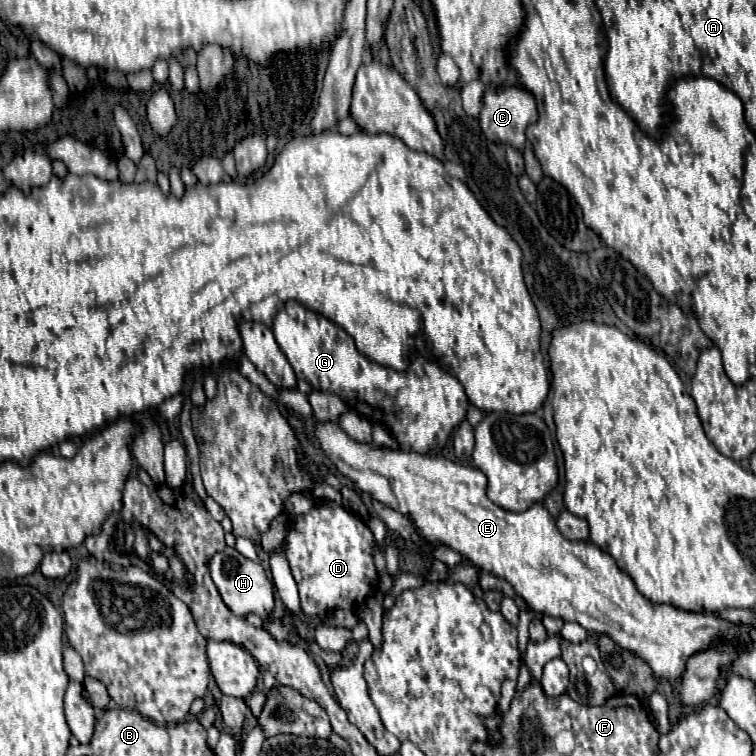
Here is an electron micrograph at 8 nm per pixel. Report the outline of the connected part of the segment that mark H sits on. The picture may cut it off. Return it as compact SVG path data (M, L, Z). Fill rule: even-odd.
M224 548L222 552L214 554L214 560L210 562L210 574L212 580L224 600L224 604L236 614L246 616L250 612L258 614L260 618L268 618L274 608L274 584L266 576L266 570L260 562L252 562L244 558L236 548Z

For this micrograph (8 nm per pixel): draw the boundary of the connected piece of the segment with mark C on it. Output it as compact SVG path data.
M508 86L508 88L500 88L500 90L486 88L478 122L480 122L482 132L488 136L488 140L498 142L498 144L514 144L514 148L522 152L524 144L526 144L524 130L528 124L532 124L536 120L538 120L536 102L534 102L532 94L528 94L524 88L520 88L520 86Z

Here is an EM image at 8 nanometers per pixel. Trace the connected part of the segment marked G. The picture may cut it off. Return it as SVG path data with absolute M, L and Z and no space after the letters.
M288 300L284 308L278 310L272 322L272 332L282 354L288 358L292 370L296 372L298 380L308 382L314 390L332 392L340 396L352 412L358 412L362 418L386 426L398 438L402 450L434 452L436 448L446 444L452 430L466 418L466 410L470 402L466 398L462 384L454 376L444 372L434 360L416 356L416 352L412 352L412 364L408 364L408 370L404 372L396 372L392 368L380 366L356 350L354 340L344 332L344 328L332 324L332 320L328 320L326 316L320 316L310 308L304 308L304 304L296 300Z

